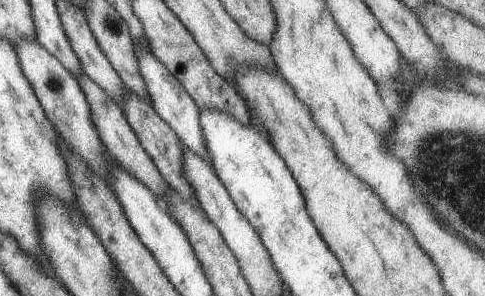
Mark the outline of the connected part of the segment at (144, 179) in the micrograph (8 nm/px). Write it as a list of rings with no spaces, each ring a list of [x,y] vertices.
[[[84,72],[76,76],[76,81],[82,90],[83,96],[86,98],[90,108],[90,117],[95,125],[102,146],[115,157],[122,169],[132,174],[132,177],[139,179],[139,182],[142,182],[159,202],[161,200],[164,202],[162,196],[169,190],[168,184],[164,181],[164,178],[153,164],[153,161],[148,157],[148,154],[143,150],[133,129],[125,120],[120,106],[116,105],[113,99],[101,90],[95,82],[91,81]]]

